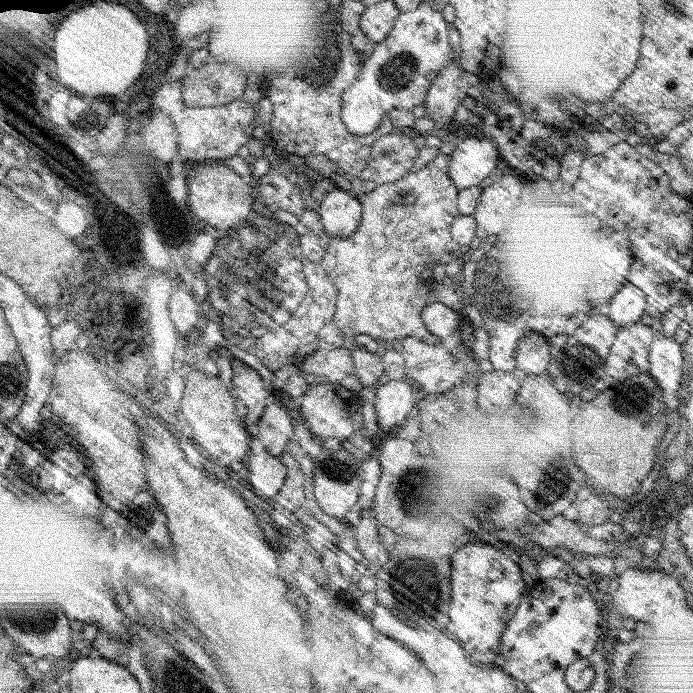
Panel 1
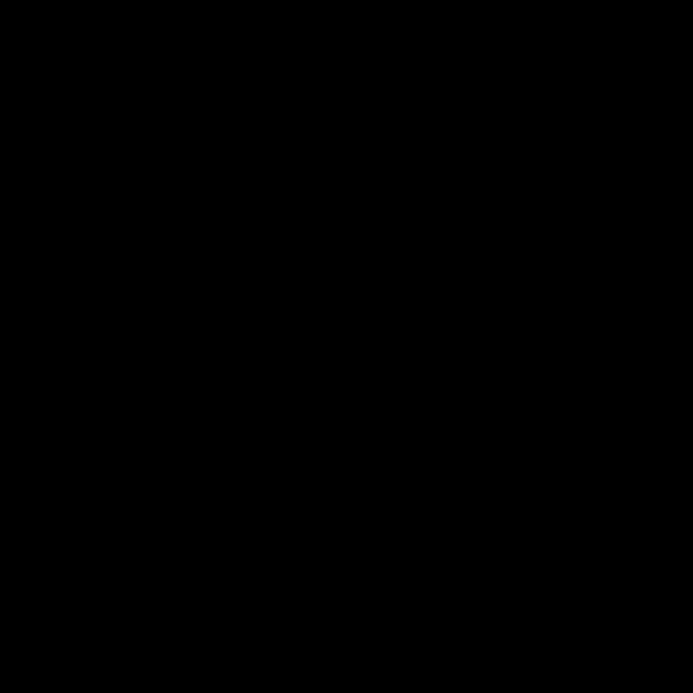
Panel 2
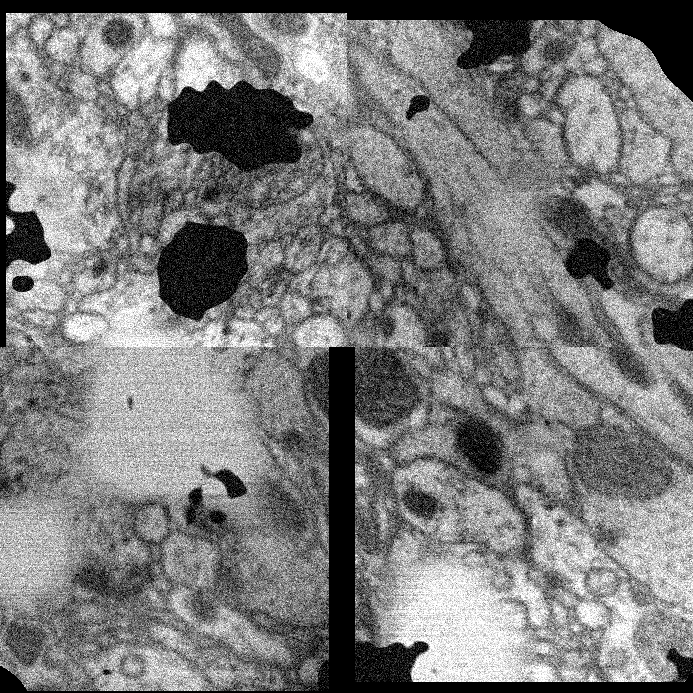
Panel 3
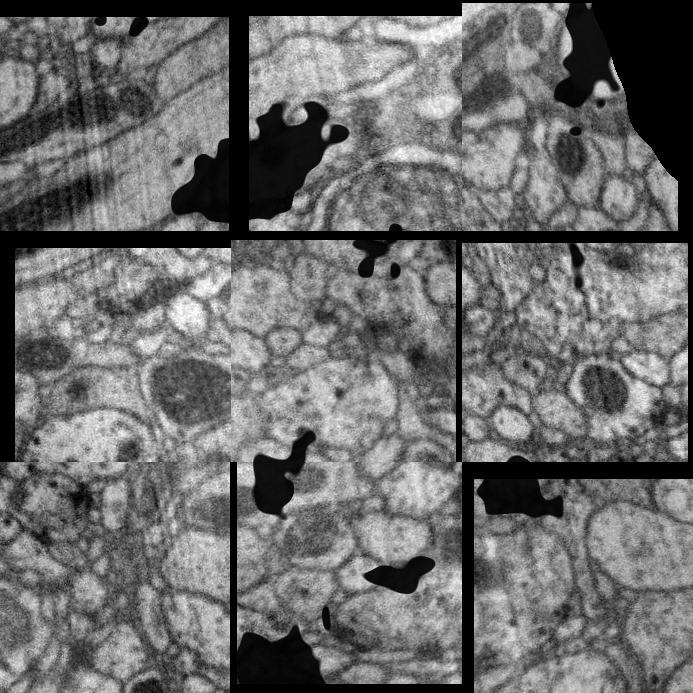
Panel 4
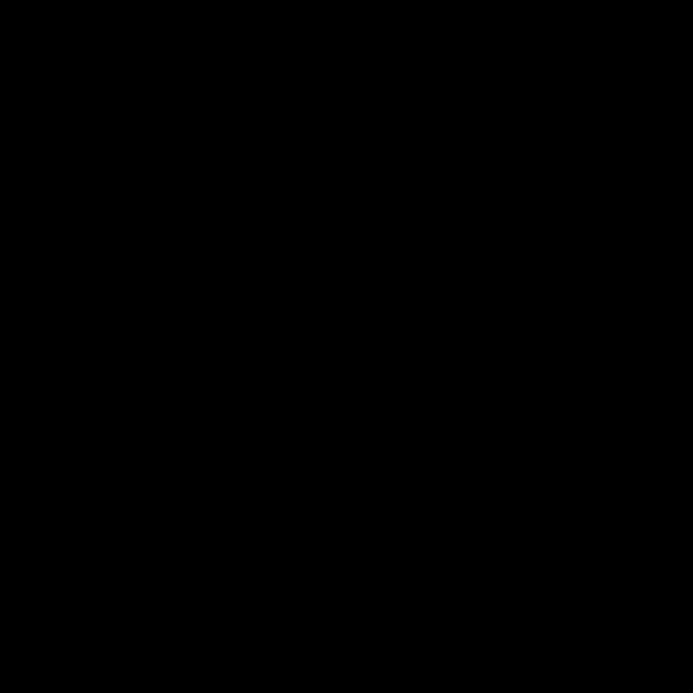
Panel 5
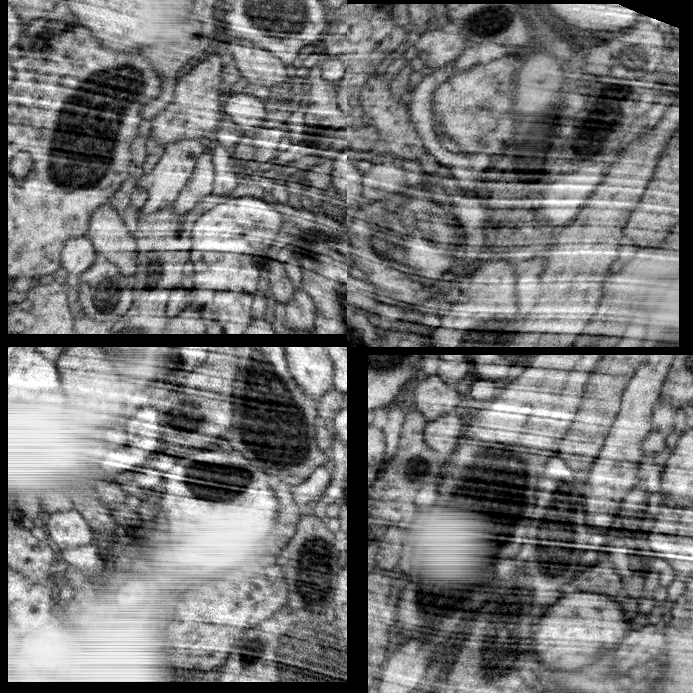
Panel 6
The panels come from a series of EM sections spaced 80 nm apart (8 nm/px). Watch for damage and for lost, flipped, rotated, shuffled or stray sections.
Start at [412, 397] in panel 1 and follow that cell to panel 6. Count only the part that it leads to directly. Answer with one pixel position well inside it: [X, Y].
[309, 364]

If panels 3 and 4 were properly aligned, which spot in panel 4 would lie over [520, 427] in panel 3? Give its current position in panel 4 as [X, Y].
[58, 349]

